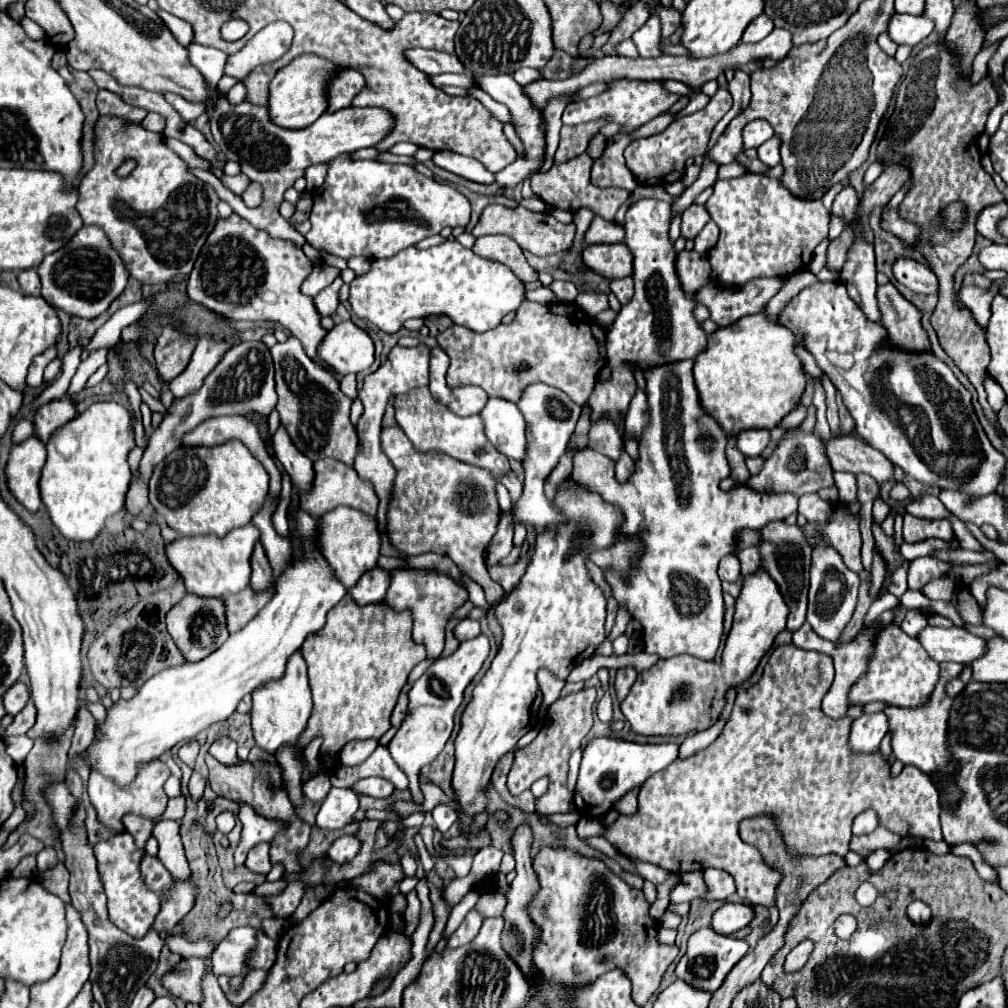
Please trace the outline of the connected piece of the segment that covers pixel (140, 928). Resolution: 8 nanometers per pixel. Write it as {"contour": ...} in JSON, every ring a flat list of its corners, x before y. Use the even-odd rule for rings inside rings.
{"contour":[[121,832,111,836,109,840,101,840,93,846,93,850,97,856,99,878,103,882,107,902,109,902,109,920,115,926,119,926,119,930,123,930,125,934,133,938,143,938,147,930,151,928,161,906,159,896,145,886,141,870,139,870,139,864,145,852,135,844,135,838,129,832]]}

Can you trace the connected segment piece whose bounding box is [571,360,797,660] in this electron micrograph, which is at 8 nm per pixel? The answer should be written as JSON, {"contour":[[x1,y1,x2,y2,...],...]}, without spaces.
{"contour":[[681,360,681,364,665,364,665,368,653,368,653,372,645,372,645,380,647,380,647,400,649,400,649,406,651,406,651,422,649,422,649,432,645,432,645,436,639,444,639,460,635,464,635,472,629,478,629,482,619,484,615,480,615,462,611,458,599,454,599,452,595,452,595,450,591,450,591,448,575,454,571,476,577,484,593,488,593,492,603,496,603,500,609,502,611,506,621,508,621,512,625,514,625,524,621,526,621,534,623,536,637,536,643,544,643,554,641,554,637,566,633,568,633,572,629,572,629,576,625,576,625,580,617,572,603,572,603,576,605,576,605,582,611,586,611,592,613,592,615,600,619,602,619,606,625,606,627,612,631,614,631,618,635,618,643,624,643,648,645,648,645,652,657,654,659,658,671,658,675,654,691,654,691,656,697,656,701,660,713,660,715,654,717,654,717,648,721,644,721,636,723,636,723,610,725,610,723,608,723,596,721,596,721,580,717,576,719,560,723,556,733,554,735,544,737,544,737,536,743,528,761,530,773,520,785,520,787,516,795,514,797,512,797,496,793,496,793,494,757,494,757,492,753,492,745,486,737,486,731,492,723,492,719,488,721,480,731,476,731,466,729,466,729,460,725,456,727,434,723,432,721,424,701,408,701,400,699,400,695,380,693,380,693,360]]}

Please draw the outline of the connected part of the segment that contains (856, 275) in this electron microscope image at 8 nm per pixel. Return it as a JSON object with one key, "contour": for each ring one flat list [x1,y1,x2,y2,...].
{"contour":[[861,236,855,238,849,248,849,256,841,270,841,280,849,292,849,296,863,310,867,320,881,324,881,312,877,308,877,282,875,282,875,254,873,244,865,242]]}

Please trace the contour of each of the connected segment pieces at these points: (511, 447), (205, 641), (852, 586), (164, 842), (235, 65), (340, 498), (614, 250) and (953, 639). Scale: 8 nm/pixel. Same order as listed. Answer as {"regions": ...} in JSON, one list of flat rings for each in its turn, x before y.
{"regions":[[[489,398,481,416,485,420,485,434,489,436,489,440,505,456,523,462,527,454,527,424,517,404,501,398]],[[187,594,181,602,177,602,167,612,167,632,175,640,177,648,189,662,201,660,215,652,229,636,227,620,225,620,225,604,221,598,201,598,195,594]],[[817,546,813,550,813,564,811,564,811,588,809,588,809,608,807,608,807,622,811,624,813,632,825,640,837,642,843,628,853,616,857,606,857,590,859,590,859,576,845,568,841,556,833,552,833,548]],[[161,820,153,828,153,836,159,842,159,860,167,866,175,882,189,878,189,864,179,838,179,824,175,820]],[[273,22,259,30,237,54,229,56,225,64,225,74,237,80,245,78,255,66,275,62,281,58,293,40,293,28,285,22]],[[317,460,313,490,309,490,309,492,305,492,305,496,301,496,301,506,309,514,315,514,315,516,323,516,325,512,329,512,337,506,351,506,351,508,357,508,357,510,369,514,369,516,375,516,379,500,373,490,373,484,367,480,361,480,351,466,347,466,339,460]],[[591,244,583,252,585,264,613,280,613,278,625,278,633,272,633,254,625,244]],[[927,626,919,634,919,642,937,662,971,664,987,652,987,640,979,638,965,628,935,628]]]}

